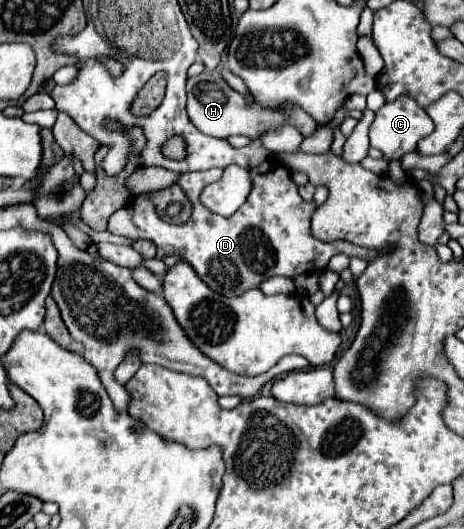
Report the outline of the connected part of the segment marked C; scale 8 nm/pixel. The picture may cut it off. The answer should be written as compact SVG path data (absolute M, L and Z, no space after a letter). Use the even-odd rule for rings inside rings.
M405 94L403 98L397 98L395 102L383 104L375 112L375 120L369 128L369 140L371 140L371 146L381 150L387 160L399 160L403 154L413 152L417 148L419 140L423 140L427 134L431 134L431 130L433 130L433 122L427 116L427 112L413 98L407 98L407 94Z

